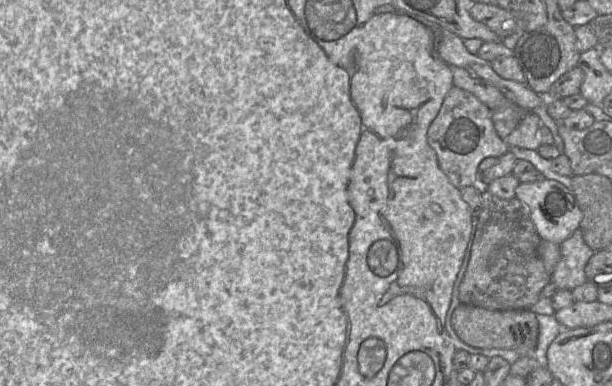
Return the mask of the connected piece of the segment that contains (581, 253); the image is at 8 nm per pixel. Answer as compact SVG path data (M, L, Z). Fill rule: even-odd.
M579 227L559 245L561 256L551 274L551 281L558 289L573 290L588 280L585 266L595 251L585 243Z

